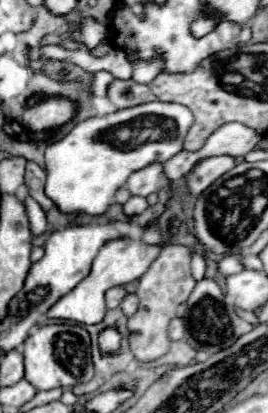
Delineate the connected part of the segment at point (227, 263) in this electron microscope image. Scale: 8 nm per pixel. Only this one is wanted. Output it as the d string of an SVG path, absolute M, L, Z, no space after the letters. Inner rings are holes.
M224 256L222 260L220 260L220 272L224 274L224 276L232 276L232 274L236 274L236 272L240 272L244 266L238 262L238 260L234 260L232 256Z

